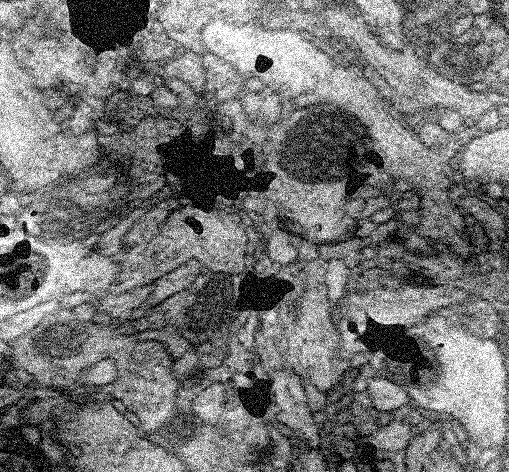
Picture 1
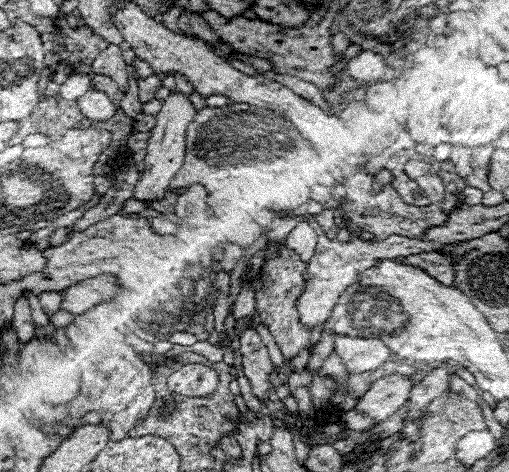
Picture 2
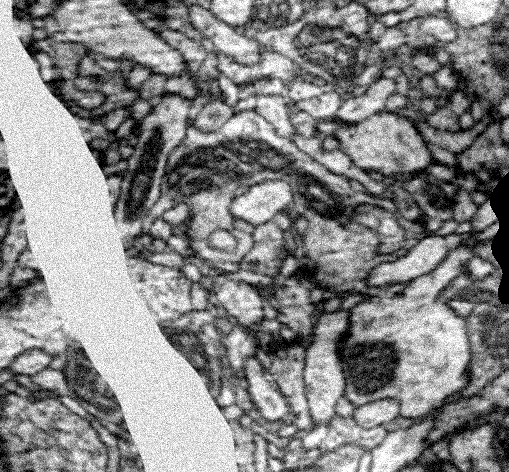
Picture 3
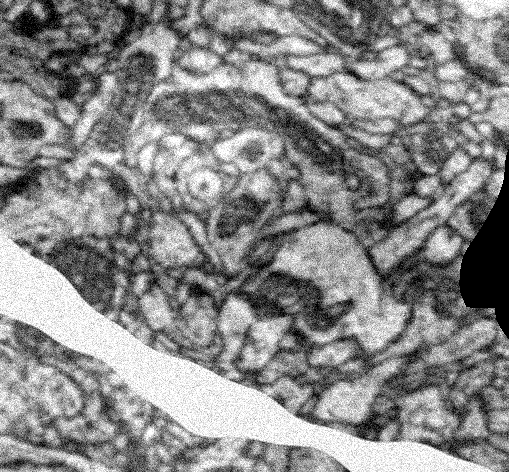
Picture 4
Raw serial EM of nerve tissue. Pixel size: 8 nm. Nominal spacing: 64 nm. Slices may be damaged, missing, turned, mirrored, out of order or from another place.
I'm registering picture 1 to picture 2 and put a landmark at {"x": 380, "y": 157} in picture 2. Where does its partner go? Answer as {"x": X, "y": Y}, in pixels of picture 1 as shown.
{"x": 433, "y": 192}

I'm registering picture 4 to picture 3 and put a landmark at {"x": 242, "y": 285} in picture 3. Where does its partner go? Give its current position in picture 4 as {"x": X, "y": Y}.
{"x": 178, "y": 224}

